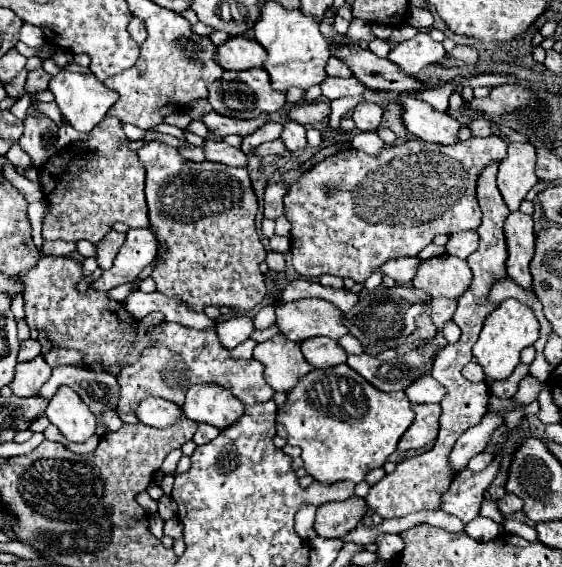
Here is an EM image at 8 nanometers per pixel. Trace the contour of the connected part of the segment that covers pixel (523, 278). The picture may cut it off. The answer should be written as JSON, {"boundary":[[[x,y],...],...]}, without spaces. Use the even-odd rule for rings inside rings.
{"boundary":[[[521,211],[509,213],[505,219],[505,239],[507,239],[507,275],[517,281],[523,289],[531,287],[529,263],[535,253],[533,219]]]}

